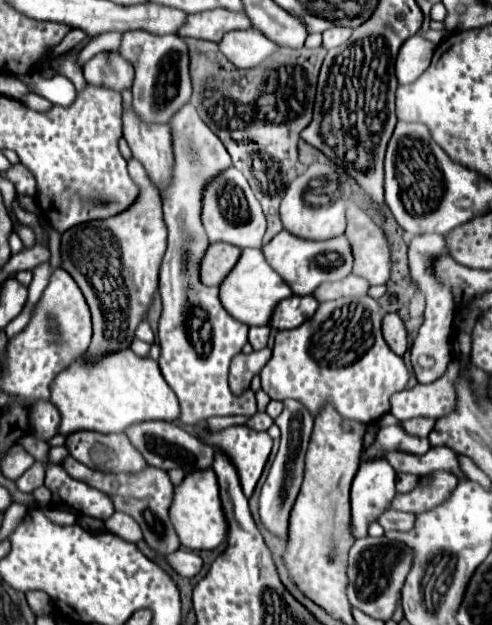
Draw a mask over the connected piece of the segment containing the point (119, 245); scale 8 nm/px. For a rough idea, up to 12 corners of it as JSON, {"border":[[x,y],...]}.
{"border":[[135,157],[133,207],[61,235],[93,315],[85,361],[129,349],[167,249]]}

